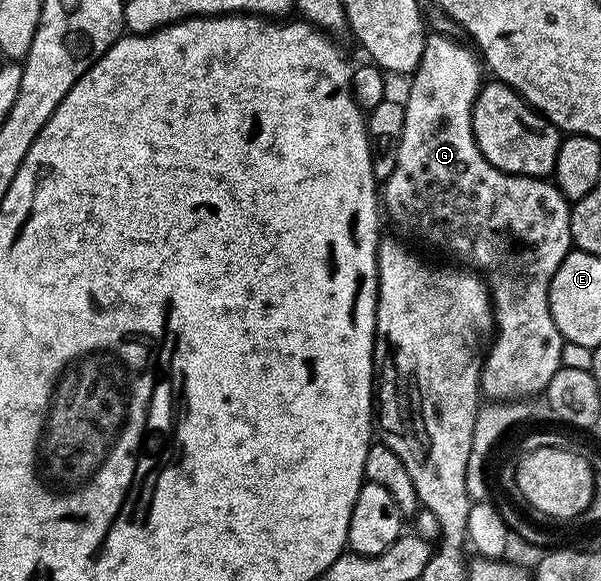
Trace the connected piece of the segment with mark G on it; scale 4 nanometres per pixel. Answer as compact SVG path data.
M429 34L425 38L422 61L418 65L418 69L412 72L410 76L412 84L408 87L408 99L403 100L402 145L398 145L398 165L394 165L394 173L390 173L390 177L383 180L382 183L382 207L387 218L389 215L392 218L393 225L401 231L401 233L399 232L401 236L409 235L409 237L404 236L409 240L421 239L422 242L429 243L430 246L437 247L438 250L445 251L448 255L453 255L457 259L457 261L455 260L457 264L479 273L486 280L488 294L492 296L494 338L490 343L492 348L490 346L487 348L484 365L480 368L480 390L487 398L488 395L492 398L489 400L512 401L517 397L522 397L518 395L536 395L539 391L540 394L547 392L550 377L554 377L554 373L562 365L566 340L560 336L558 325L554 325L554 317L550 313L550 305L548 304L548 294L550 293L550 281L554 277L554 273L558 273L558 265L562 265L562 261L574 247L572 234L570 233L572 208L555 182L549 181L547 178L529 179L522 175L507 175L505 171L500 171L494 165L490 165L490 161L486 161L486 157L482 157L482 153L474 141L474 129L472 128L474 101L482 86L482 78L480 79L482 59L467 42L464 43L459 43L458 40L451 39L448 35Z

